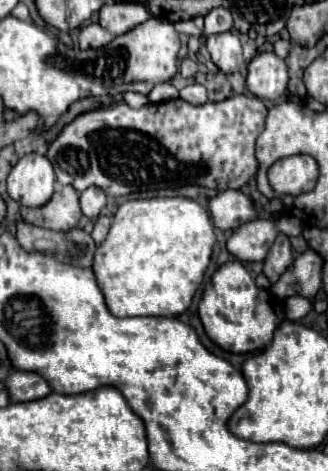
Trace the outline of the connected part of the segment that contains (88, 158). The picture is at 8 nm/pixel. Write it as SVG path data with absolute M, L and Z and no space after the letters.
M236 95L220 103L208 101L202 107L190 105L184 99L148 103L142 109L132 109L126 103L116 103L106 109L76 117L50 145L48 159L56 171L56 179L60 185L72 185L76 191L84 191L94 185L110 197L148 189L182 187L192 183L216 191L242 189L250 181L250 177L256 175L258 169L254 143L264 129L266 113L266 105L258 97L248 95Z

